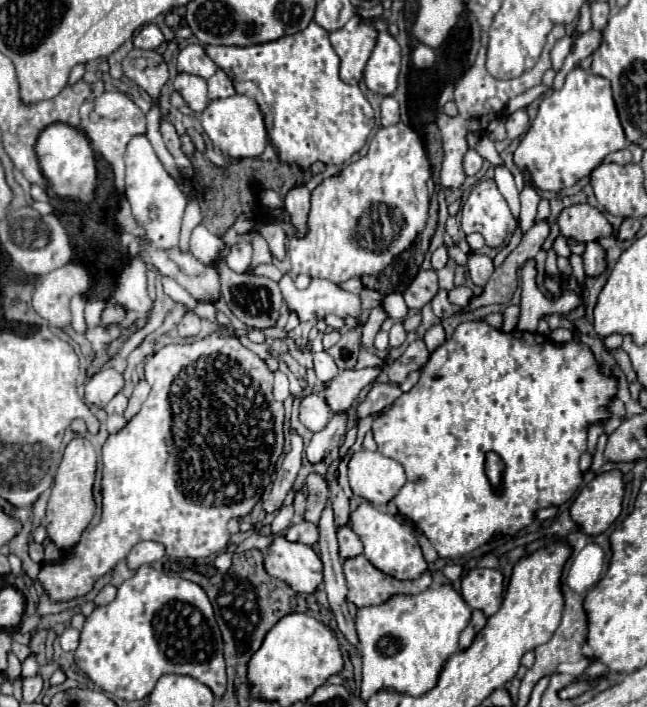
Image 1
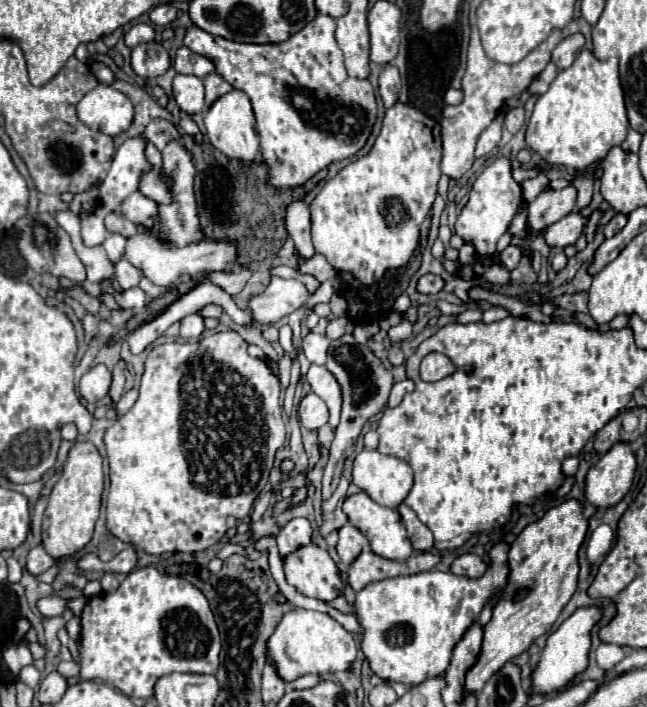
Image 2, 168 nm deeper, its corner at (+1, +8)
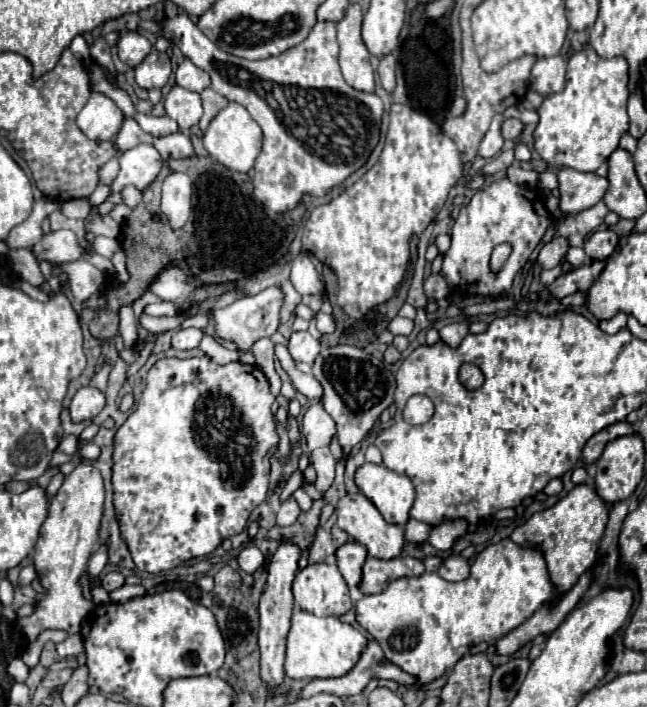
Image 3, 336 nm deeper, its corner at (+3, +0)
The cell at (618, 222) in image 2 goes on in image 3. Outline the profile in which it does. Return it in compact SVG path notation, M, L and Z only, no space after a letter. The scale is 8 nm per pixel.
M602 229L590 235L590 239L584 243L584 251L590 259L606 259L616 251L620 237L612 229Z

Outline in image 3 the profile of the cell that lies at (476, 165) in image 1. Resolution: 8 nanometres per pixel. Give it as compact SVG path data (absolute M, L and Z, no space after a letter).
M498 113L498 115L492 119L492 125L490 125L488 133L484 135L484 139L482 139L482 143L480 143L480 149L478 149L478 155L480 155L480 157L490 159L490 157L494 157L494 155L500 153L502 143L504 143L502 133L500 133L502 123L504 123L504 115Z

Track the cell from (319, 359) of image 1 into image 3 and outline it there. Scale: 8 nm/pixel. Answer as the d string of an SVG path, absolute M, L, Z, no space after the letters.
M298 331L298 333L292 333L290 337L290 343L288 343L288 351L292 355L292 359L298 363L308 363L312 365L314 359L318 357L322 345L318 339L314 339L308 331Z

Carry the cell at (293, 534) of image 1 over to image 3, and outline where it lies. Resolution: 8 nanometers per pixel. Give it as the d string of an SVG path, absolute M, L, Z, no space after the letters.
M282 543L268 565L268 581L260 597L260 633L258 633L258 645L262 653L260 675L270 691L278 689L284 681L284 649L286 649L286 635L290 629L290 617L294 607L294 597L290 587L298 571L298 561L300 561L300 547L296 543Z

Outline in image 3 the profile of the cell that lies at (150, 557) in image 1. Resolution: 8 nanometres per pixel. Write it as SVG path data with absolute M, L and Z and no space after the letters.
M112 571L112 573L108 573L104 579L102 579L102 587L106 589L106 591L112 591L112 589L118 589L118 587L122 587L124 585L124 575L122 573L118 573L118 571Z

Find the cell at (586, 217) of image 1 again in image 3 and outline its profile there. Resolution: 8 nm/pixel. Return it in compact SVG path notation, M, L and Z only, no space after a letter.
M554 237L550 243L546 243L542 249L540 249L540 255L538 255L538 263L544 267L544 269L552 269L556 265L560 265L566 257L570 249L570 243L566 237Z

